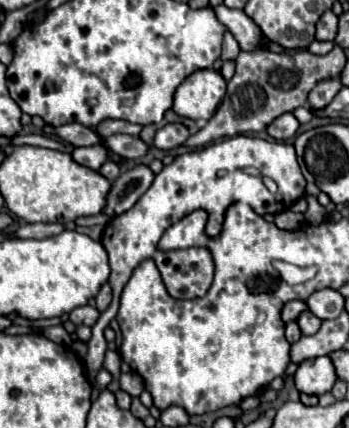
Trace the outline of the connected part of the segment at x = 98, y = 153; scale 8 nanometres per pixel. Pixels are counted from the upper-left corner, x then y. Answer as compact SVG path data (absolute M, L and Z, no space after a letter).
M101 143L97 145L89 145L89 147L77 147L73 151L73 159L79 163L79 165L85 165L93 171L99 171L99 167L109 159L109 149Z

